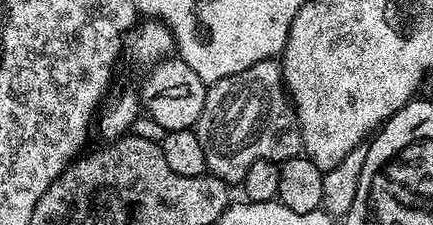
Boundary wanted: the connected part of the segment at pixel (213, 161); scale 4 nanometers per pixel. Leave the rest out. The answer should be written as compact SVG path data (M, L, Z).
M266 58L208 86L204 107L194 127L198 140L202 140L202 152L206 152L208 173L229 184L243 183L246 172L254 160L270 160L284 163L301 153L304 141L300 135L300 120L292 105L284 84L284 72L276 58Z

